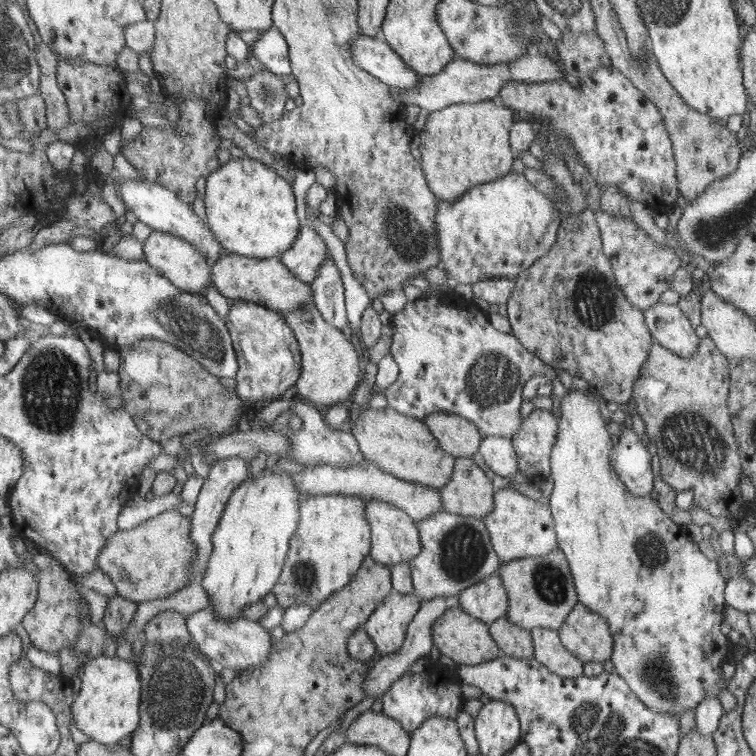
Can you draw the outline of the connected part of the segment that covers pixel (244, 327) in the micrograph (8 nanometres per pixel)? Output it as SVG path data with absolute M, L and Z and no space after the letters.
M234 300L231 304L233 305L230 308L226 325L230 329L240 366L235 391L246 402L279 399L291 386L297 384L302 375L302 348L299 347L298 336L287 323L285 316L277 311L252 302L246 303L243 300Z

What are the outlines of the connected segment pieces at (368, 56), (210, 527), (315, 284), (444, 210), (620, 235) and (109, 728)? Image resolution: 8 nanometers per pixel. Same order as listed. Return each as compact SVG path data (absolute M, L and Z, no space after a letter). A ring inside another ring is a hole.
M382 30L376 38L360 35L352 44L354 46L351 50L357 67L364 68L389 87L411 91L422 84L425 77L403 61L387 43Z
M243 457L219 459L219 461L213 465L213 468L210 469L208 477L202 485L202 490L196 502L195 513L191 516L193 525L192 538L195 545L197 545L198 554L194 557L189 585L202 584L203 580L205 580L207 565L214 552L214 544L212 542L213 534L219 527L221 518L226 511L227 504L234 494L234 491L239 487L239 484L243 484L243 482L251 476L248 461L249 459Z
M333 256L327 258L327 262L319 270L319 276L311 282L314 304L322 316L339 330L343 330L345 326L349 325L344 285L341 270Z
M511 172L509 175L487 184L474 186L457 202L438 200L437 229L442 268L452 282L473 286L481 281L495 278L516 279L521 271L533 266L554 247L562 223L561 211L553 202L535 188L524 173Z
M604 209L597 210L599 228L602 229L602 245L610 257L618 286L627 300L637 308L646 310L659 303L659 295L670 289L671 278L679 266L679 258L671 248L659 248L659 244L639 226L635 220L619 218Z
M101 655L87 661L83 667L81 687L72 706L73 724L88 735L90 740L106 745L117 745L123 738L131 737L141 724L142 672L139 672L137 662L123 660L117 656L110 658Z

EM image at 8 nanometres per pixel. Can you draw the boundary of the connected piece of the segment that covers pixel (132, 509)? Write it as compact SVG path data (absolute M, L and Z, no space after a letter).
M173 492L161 497L155 497L153 500L145 500L141 496L132 498L130 504L123 508L119 516L119 529L132 530L138 528L143 522L159 516L167 510L177 510L183 503L183 496L175 496Z

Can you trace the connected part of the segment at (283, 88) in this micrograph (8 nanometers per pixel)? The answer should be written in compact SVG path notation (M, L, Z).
M257 72L243 83L248 94L246 102L256 109L263 122L275 122L286 112L287 84L277 74Z

